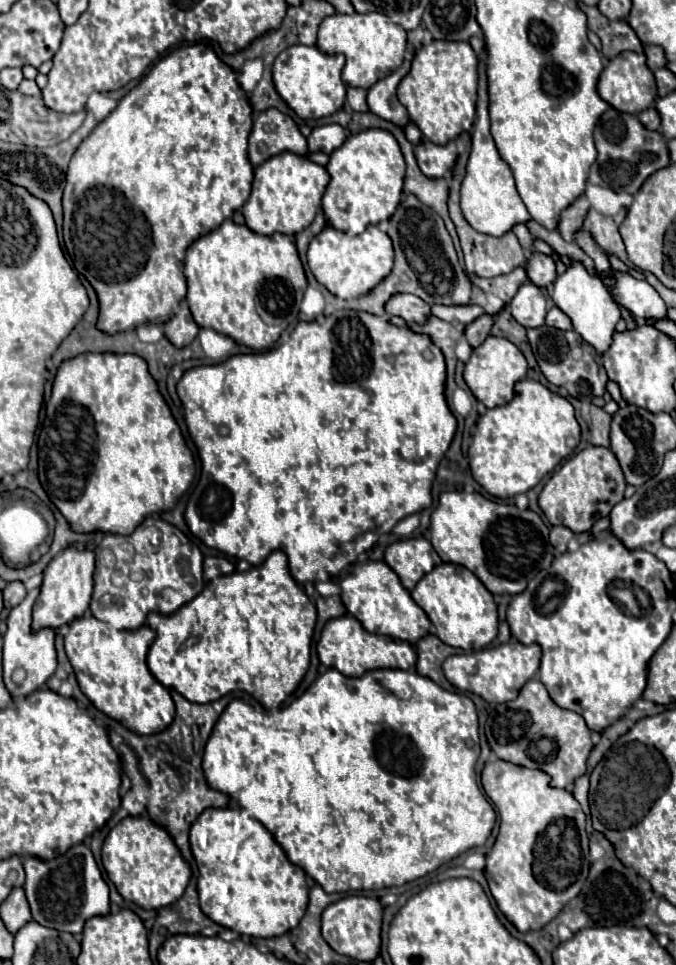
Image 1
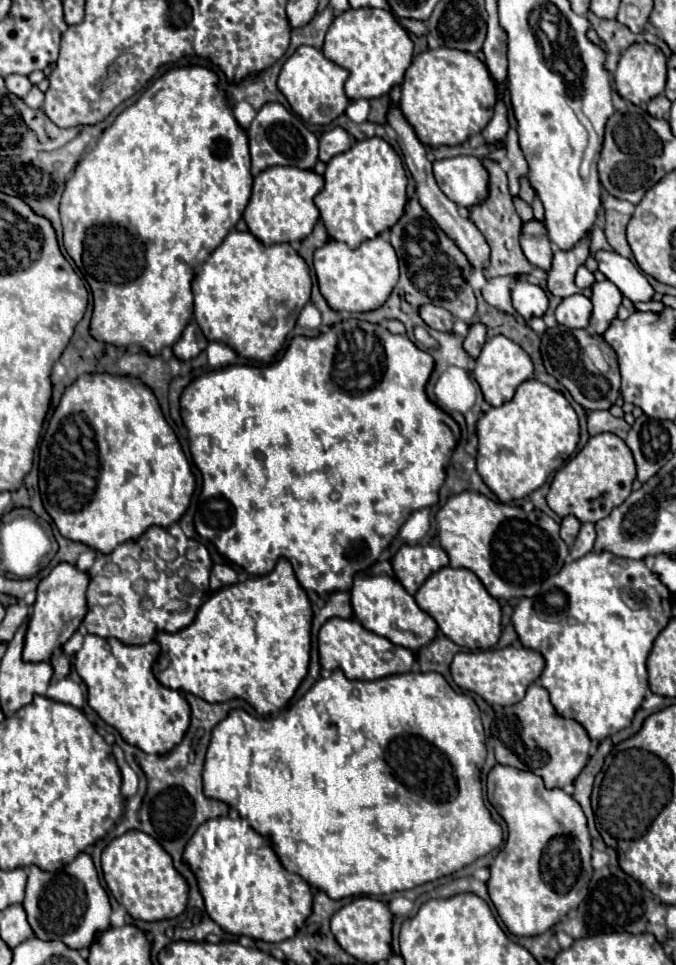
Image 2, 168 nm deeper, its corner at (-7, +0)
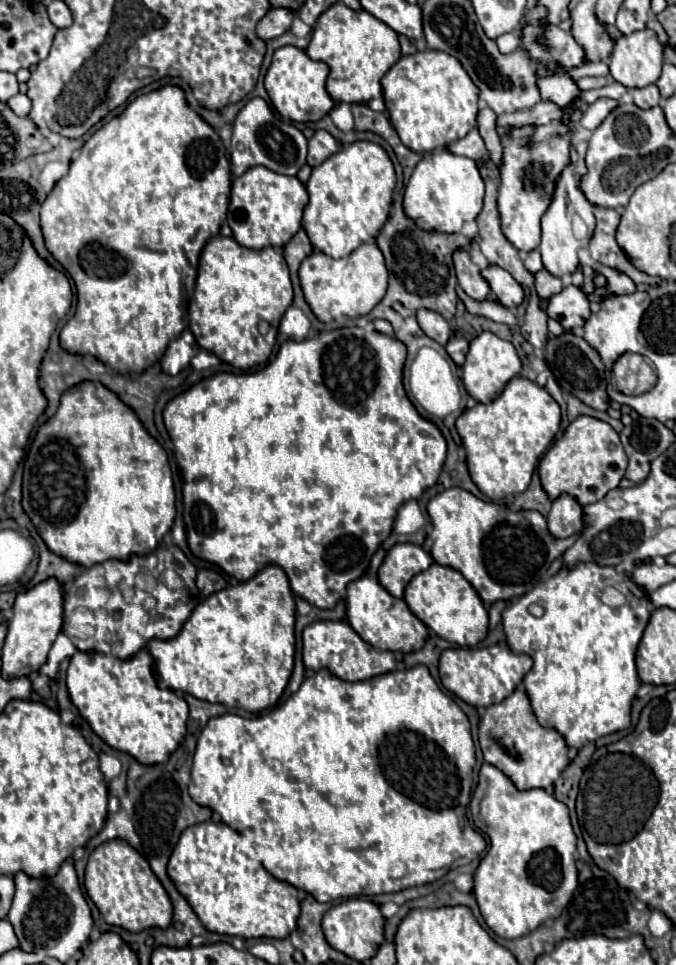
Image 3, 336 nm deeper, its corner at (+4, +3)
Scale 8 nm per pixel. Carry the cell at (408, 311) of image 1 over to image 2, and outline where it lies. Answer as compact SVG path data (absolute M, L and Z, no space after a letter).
M426 304L420 308L420 316L422 320L434 328L434 330L440 330L440 332L452 332L454 330L454 322L452 322L452 314L440 306L432 306L432 304Z

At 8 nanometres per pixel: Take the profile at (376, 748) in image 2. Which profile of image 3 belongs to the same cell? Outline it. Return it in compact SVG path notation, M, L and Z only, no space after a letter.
M417 665L405 671L391 671L385 675L377 675L367 681L343 681L329 673L327 669L319 669L311 677L307 677L299 691L293 693L283 705L273 707L253 719L239 715L219 715L209 719L205 729L197 739L197 751L191 767L191 785L189 795L195 803L211 807L221 815L221 819L237 829L243 837L243 849L257 857L261 867L265 867L279 881L287 881L293 887L299 887L311 893L321 903L331 903L337 899L359 897L359 895L377 895L377 893L393 893L415 885L431 883L451 869L471 863L477 859L485 847L485 837L475 831L467 819L467 805L471 799L473 785L473 765L475 765L475 747L471 737L471 727L467 715L461 707L439 689L435 679L431 677L425 665Z

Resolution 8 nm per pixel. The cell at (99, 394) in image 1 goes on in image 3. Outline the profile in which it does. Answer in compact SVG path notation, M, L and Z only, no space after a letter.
M81 381L61 397L57 413L35 433L23 473L23 509L47 547L83 567L109 557L151 553L175 519L175 485L163 447L143 427L137 413L99 381Z

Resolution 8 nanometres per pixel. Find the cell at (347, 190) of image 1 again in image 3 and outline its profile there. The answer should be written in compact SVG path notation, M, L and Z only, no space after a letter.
M371 141L343 145L337 153L313 167L307 181L309 203L303 211L303 229L317 249L329 257L345 257L361 243L373 241L389 215L395 189L395 171L385 149Z

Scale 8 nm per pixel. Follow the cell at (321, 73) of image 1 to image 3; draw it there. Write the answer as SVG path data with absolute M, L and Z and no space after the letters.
M281 47L273 53L271 67L265 75L265 89L271 97L273 107L287 119L309 123L319 121L323 115L327 115L335 101L329 97L325 83L327 83L329 67L323 61L313 61L303 49L297 47Z

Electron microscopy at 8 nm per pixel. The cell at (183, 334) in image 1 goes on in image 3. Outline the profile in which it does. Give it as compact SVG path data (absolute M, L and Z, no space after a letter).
M185 329L175 341L169 343L165 355L161 357L161 369L169 375L177 375L189 365L189 361L199 353L199 345L189 329Z

